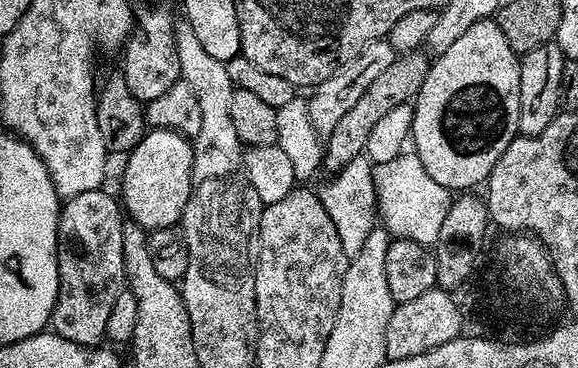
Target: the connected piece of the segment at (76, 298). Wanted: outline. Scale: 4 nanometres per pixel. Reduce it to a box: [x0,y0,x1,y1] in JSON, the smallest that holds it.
[50,188,126,346]

